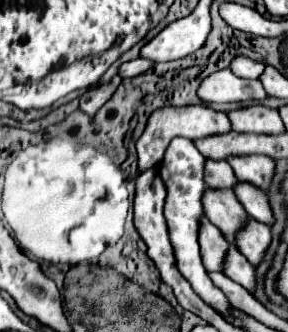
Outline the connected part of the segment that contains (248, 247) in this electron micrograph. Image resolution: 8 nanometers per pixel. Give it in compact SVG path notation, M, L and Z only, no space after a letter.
M251 219L249 225L243 231L239 231L237 243L239 243L237 249L247 257L247 261L251 265L257 267L257 265L261 265L263 255L267 253L269 245L271 245L271 229L263 223L257 223L255 219Z

